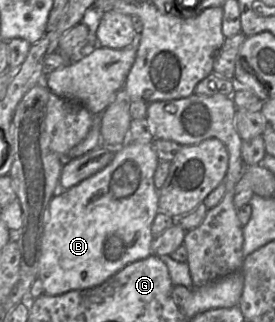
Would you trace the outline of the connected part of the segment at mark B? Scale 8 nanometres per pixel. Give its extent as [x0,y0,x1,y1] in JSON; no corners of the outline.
[38,142,159,296]

